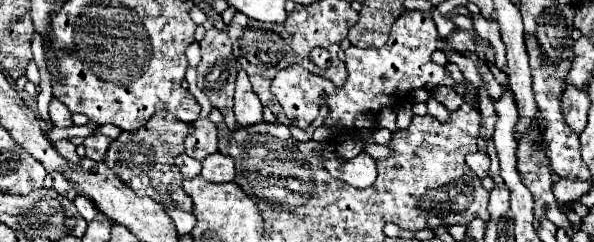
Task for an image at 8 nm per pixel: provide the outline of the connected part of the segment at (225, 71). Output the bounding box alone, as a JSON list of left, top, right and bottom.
[198,28,240,134]

